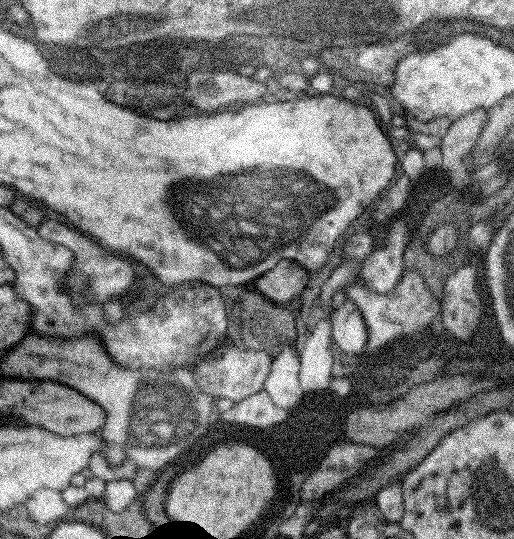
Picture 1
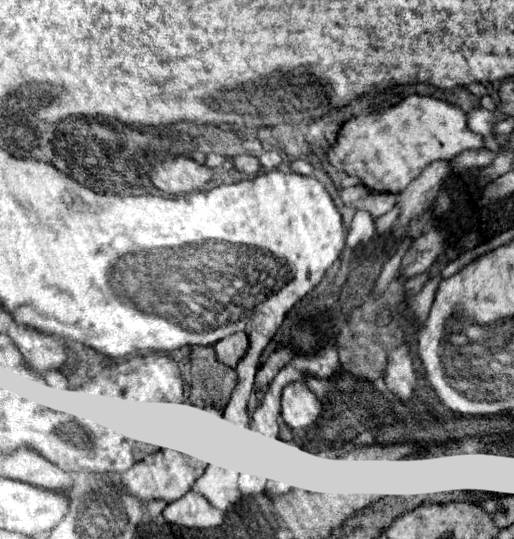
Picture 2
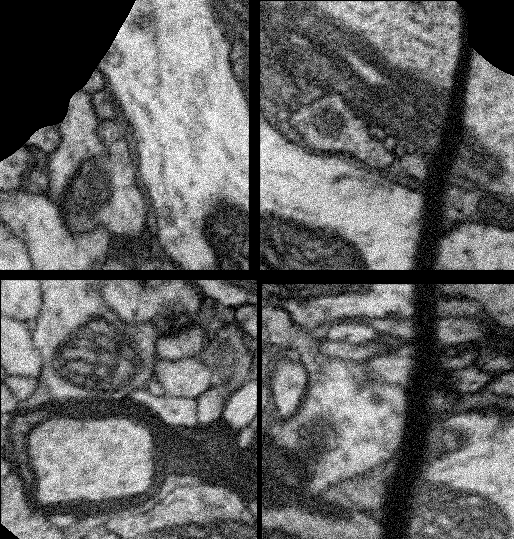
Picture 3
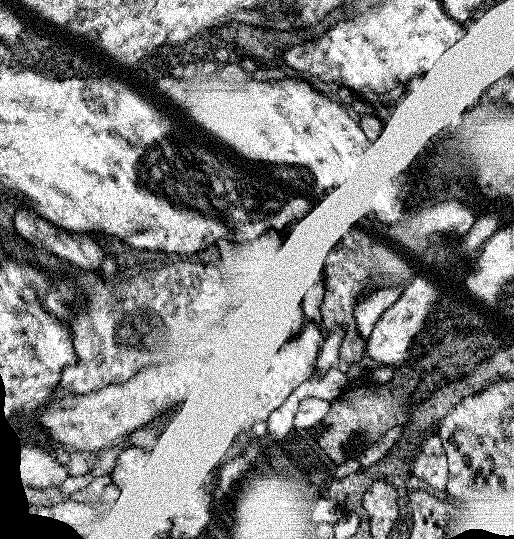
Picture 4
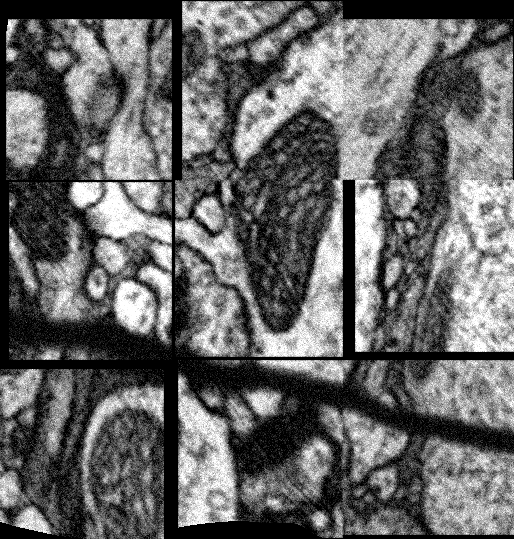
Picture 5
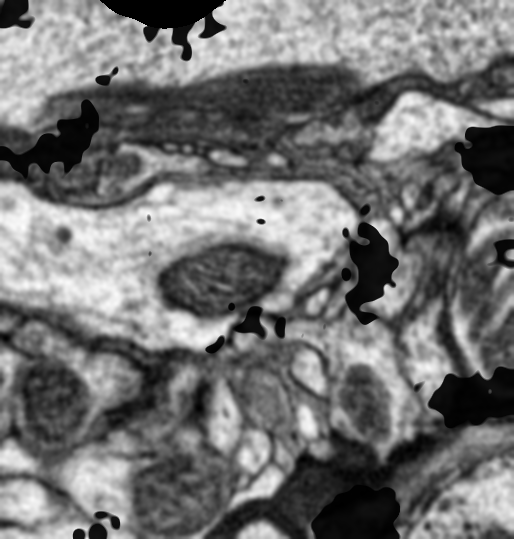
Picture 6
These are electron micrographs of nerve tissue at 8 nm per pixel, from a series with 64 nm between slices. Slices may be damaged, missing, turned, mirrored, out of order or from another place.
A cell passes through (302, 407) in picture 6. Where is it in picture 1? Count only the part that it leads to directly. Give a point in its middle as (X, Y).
(317, 360)

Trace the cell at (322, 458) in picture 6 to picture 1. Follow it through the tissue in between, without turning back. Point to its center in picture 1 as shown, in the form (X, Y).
(341, 388)

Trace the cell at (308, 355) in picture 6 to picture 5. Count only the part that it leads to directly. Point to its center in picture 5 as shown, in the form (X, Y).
(136, 314)

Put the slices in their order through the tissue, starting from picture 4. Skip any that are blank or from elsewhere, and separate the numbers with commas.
4, 5, 2, 1, 3, 6

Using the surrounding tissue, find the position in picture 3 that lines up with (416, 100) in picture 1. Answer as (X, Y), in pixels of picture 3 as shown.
(446, 254)

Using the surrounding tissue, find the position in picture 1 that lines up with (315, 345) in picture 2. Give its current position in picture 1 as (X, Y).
(375, 267)

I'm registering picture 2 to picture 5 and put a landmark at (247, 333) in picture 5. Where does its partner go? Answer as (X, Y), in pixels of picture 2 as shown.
(306, 291)

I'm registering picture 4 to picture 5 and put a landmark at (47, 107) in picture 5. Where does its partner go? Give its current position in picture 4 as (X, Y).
(238, 498)

